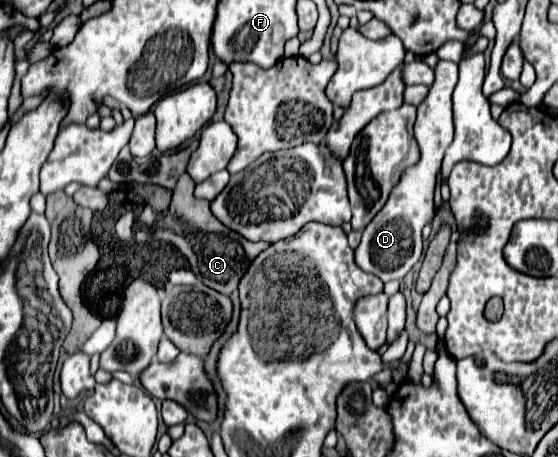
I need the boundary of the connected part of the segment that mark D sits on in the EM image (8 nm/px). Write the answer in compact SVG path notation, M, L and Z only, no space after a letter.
M440 61L434 69L436 81L430 87L428 97L418 105L418 119L414 125L414 135L420 145L420 161L416 167L404 171L388 203L380 209L376 219L368 223L362 233L362 241L354 251L356 265L362 271L368 271L380 277L384 283L402 281L404 275L416 265L422 255L422 227L430 223L434 215L434 185L436 173L440 169L446 147L452 143L454 125L452 125L452 91L458 79L458 65L452 61Z

